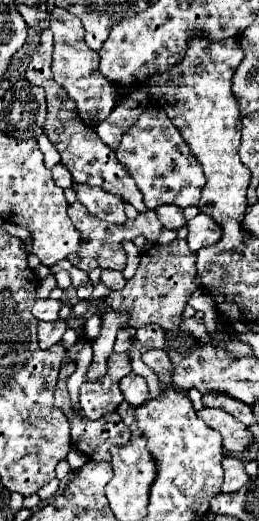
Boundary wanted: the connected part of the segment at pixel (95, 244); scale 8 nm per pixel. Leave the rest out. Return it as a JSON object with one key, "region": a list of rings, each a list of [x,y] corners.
{"region":[[[75,201],[73,205],[69,205],[69,217],[75,225],[75,229],[81,233],[81,247],[75,255],[67,255],[67,259],[73,263],[73,267],[89,273],[93,271],[95,267],[99,269],[113,269],[117,271],[123,271],[125,269],[125,251],[121,247],[121,243],[125,239],[135,239],[137,235],[145,235],[149,243],[155,243],[159,233],[161,233],[161,223],[157,221],[157,213],[155,211],[147,211],[147,213],[139,213],[135,221],[127,221],[125,225],[109,225],[105,221],[99,221],[95,219],[91,213],[87,213],[87,209]]]}

